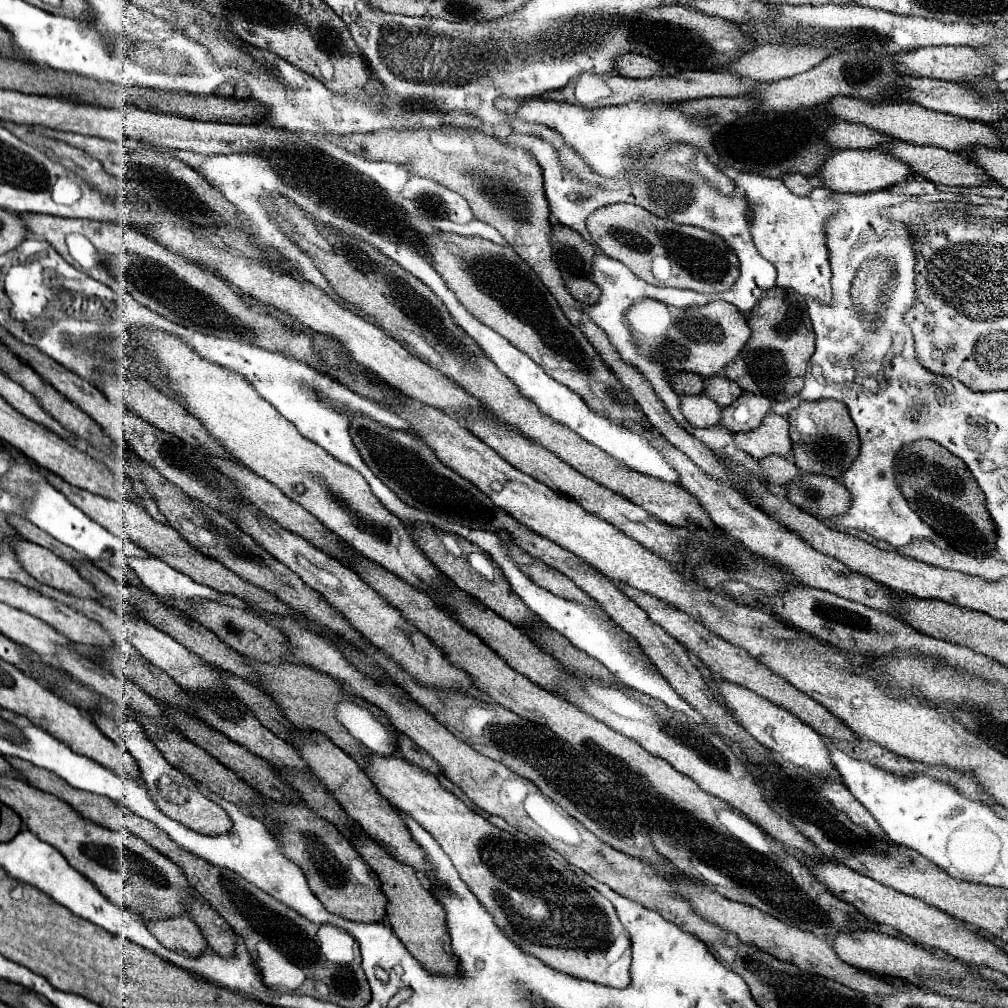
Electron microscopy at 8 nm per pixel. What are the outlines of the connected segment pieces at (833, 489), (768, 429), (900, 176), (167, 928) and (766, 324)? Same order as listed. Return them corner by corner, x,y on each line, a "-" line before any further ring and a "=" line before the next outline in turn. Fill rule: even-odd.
800,474
788,484
788,500
816,518
842,516
852,502
844,484
822,474
=
768,414
760,428
756,428
752,432
734,434
734,440
740,450
748,452
756,460
762,460
770,454
790,458
792,442
788,436
788,428
790,428
790,424
784,416
=
874,148
874,150
838,150
838,152
832,152
832,156
828,156
828,160
822,164
818,178
822,180
824,188
830,188
834,192
860,194
860,192
874,192
874,190
888,188
888,186
896,184
898,180
904,180
910,174
912,174
912,170
904,162
=
180,916
174,920
148,922
148,930
158,938
160,944
164,944
166,948
182,956
198,958
208,948
200,928
188,916
=
804,304
786,314
778,314
776,320
770,316
752,312
748,320
752,328
752,338
744,346
742,354
726,368
726,376
744,392
768,396
774,402
784,402
798,394
804,386
804,374
810,356
814,354
814,330

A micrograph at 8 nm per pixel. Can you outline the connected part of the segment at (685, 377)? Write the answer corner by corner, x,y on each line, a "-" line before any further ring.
688,372
674,374
674,390
678,394
700,394
704,388
704,378

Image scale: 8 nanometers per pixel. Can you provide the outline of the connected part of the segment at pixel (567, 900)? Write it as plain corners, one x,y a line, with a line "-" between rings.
370,756
368,762
362,762
362,768
374,782
374,786
380,790
380,794
394,804
398,810
410,814
416,822
420,822
442,846
442,850
450,856
452,864
460,872
462,880
468,884
468,888
476,894
480,904
490,912
496,926
526,954
536,956
546,966
550,966
556,972
590,980
594,984
612,986
612,988
626,988
630,984
630,952
628,956
622,956
622,960
608,962
604,958
606,950
610,948
610,940
618,934
624,934
624,926
620,924
616,910
612,904
598,894
594,888
590,888
578,874
568,870
558,858
552,858
544,852
540,852
538,846
518,840
514,834
504,832
496,826
492,826
488,820
484,820
480,814
472,812
462,800
458,800
454,794
446,792
436,776
430,776
422,768
396,758
396,756

